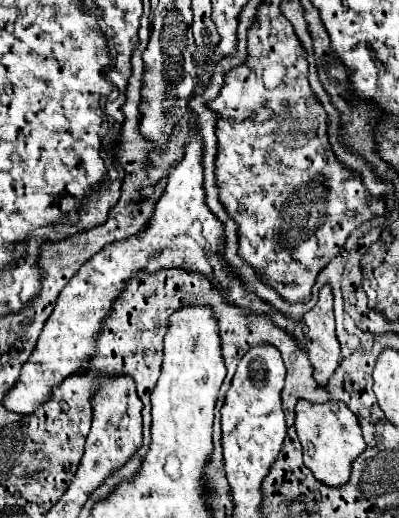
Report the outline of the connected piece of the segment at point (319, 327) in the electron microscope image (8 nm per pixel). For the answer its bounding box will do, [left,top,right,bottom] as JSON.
[274,285,340,385]

